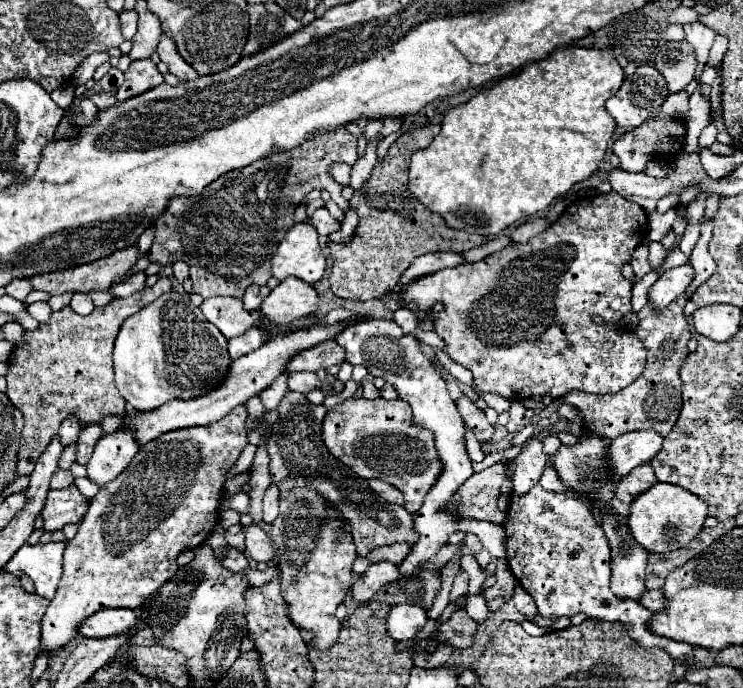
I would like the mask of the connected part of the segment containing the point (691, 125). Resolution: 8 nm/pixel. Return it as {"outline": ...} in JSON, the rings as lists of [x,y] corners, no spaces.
{"outline":[[[700,78],[696,80],[698,88],[689,98],[689,112],[687,120],[687,137],[683,146],[685,152],[697,152],[699,150],[698,137],[704,128],[711,122],[711,104],[710,100],[702,95],[700,87],[702,82]]]}

